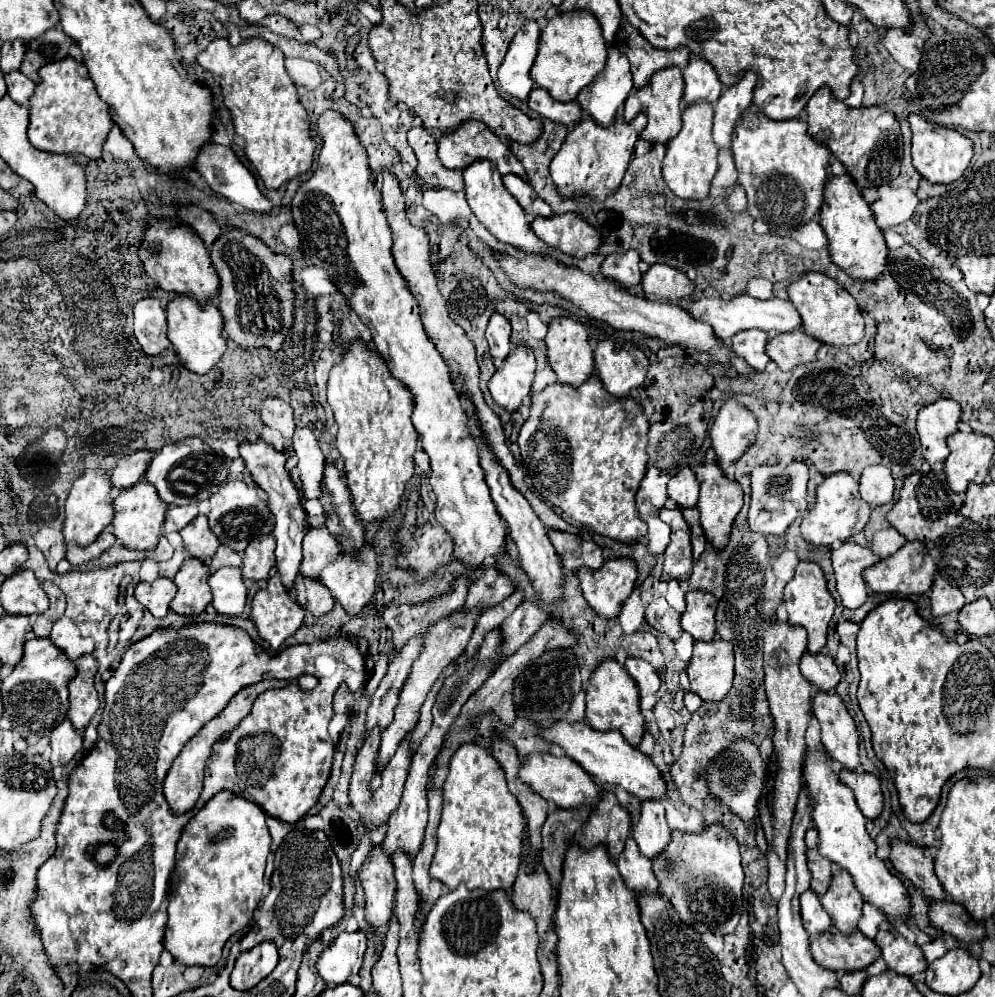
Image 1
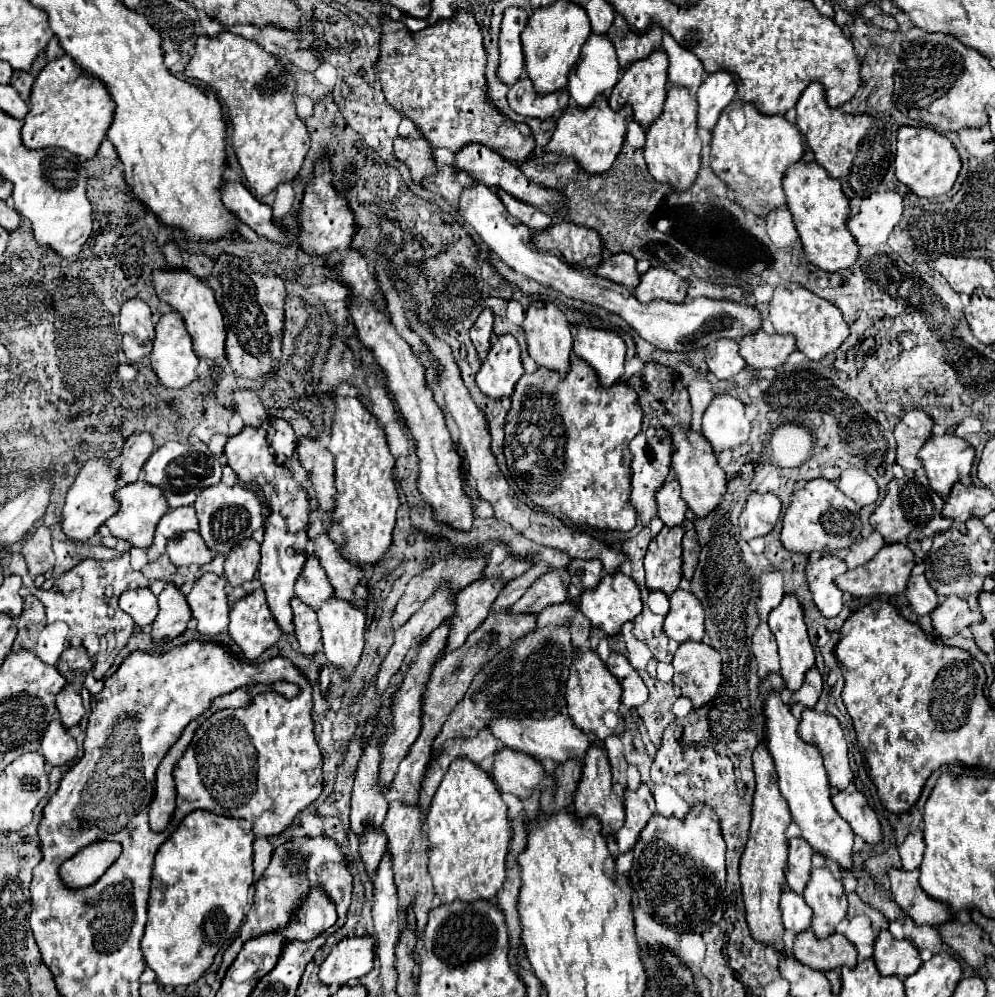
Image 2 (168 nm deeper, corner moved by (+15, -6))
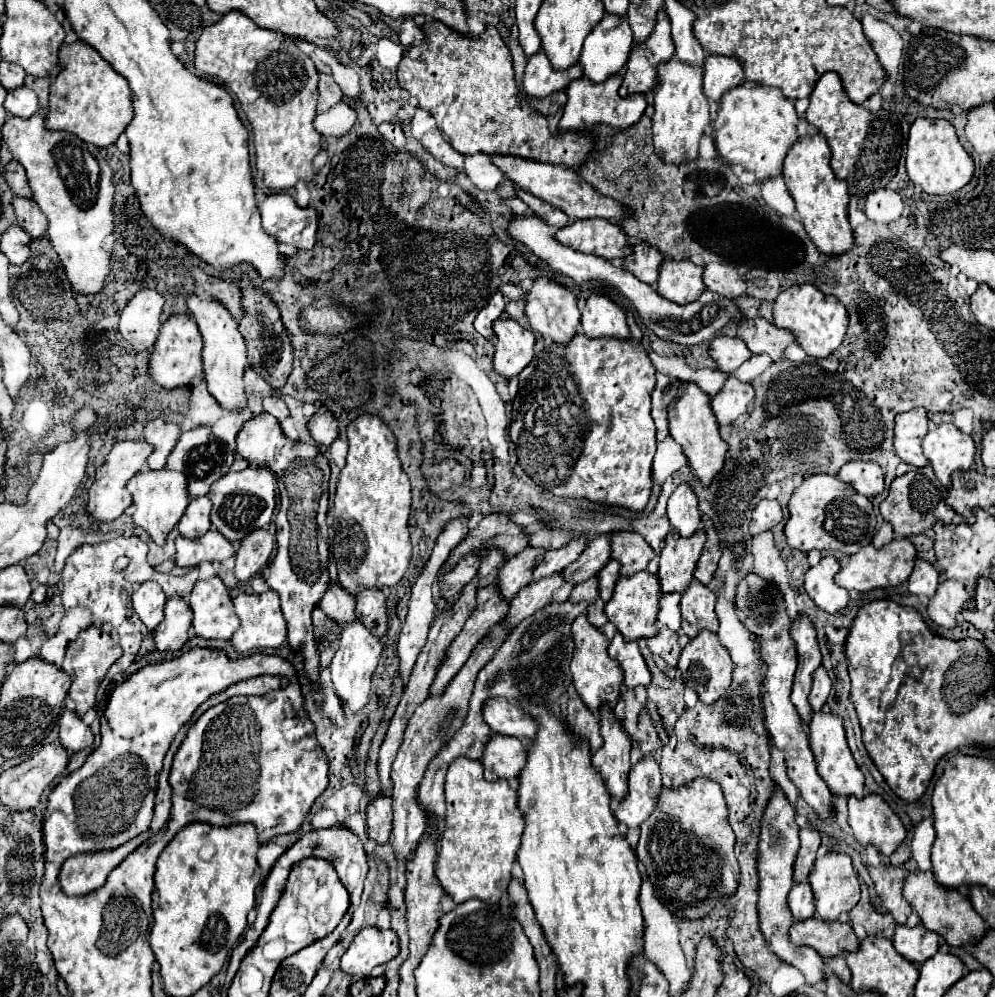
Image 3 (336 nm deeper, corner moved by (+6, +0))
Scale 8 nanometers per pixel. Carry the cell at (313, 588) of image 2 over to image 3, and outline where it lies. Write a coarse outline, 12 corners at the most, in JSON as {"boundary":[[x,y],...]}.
{"boundary":[[328,583],[318,605],[338,623],[352,621],[354,597]]}

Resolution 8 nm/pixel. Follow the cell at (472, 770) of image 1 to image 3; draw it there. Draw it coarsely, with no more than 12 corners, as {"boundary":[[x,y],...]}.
{"boundary":[[458,757],[436,877],[500,901],[524,831],[516,791]]}

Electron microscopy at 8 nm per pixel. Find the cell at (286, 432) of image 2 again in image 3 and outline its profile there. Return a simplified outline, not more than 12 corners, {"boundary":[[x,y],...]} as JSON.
{"boundary":[[266,397],[264,411],[286,419],[290,411],[280,397]]}

